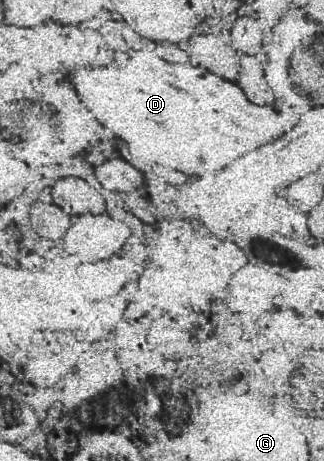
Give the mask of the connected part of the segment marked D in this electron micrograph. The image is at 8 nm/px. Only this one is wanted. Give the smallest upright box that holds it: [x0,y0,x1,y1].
[71,53,299,177]

